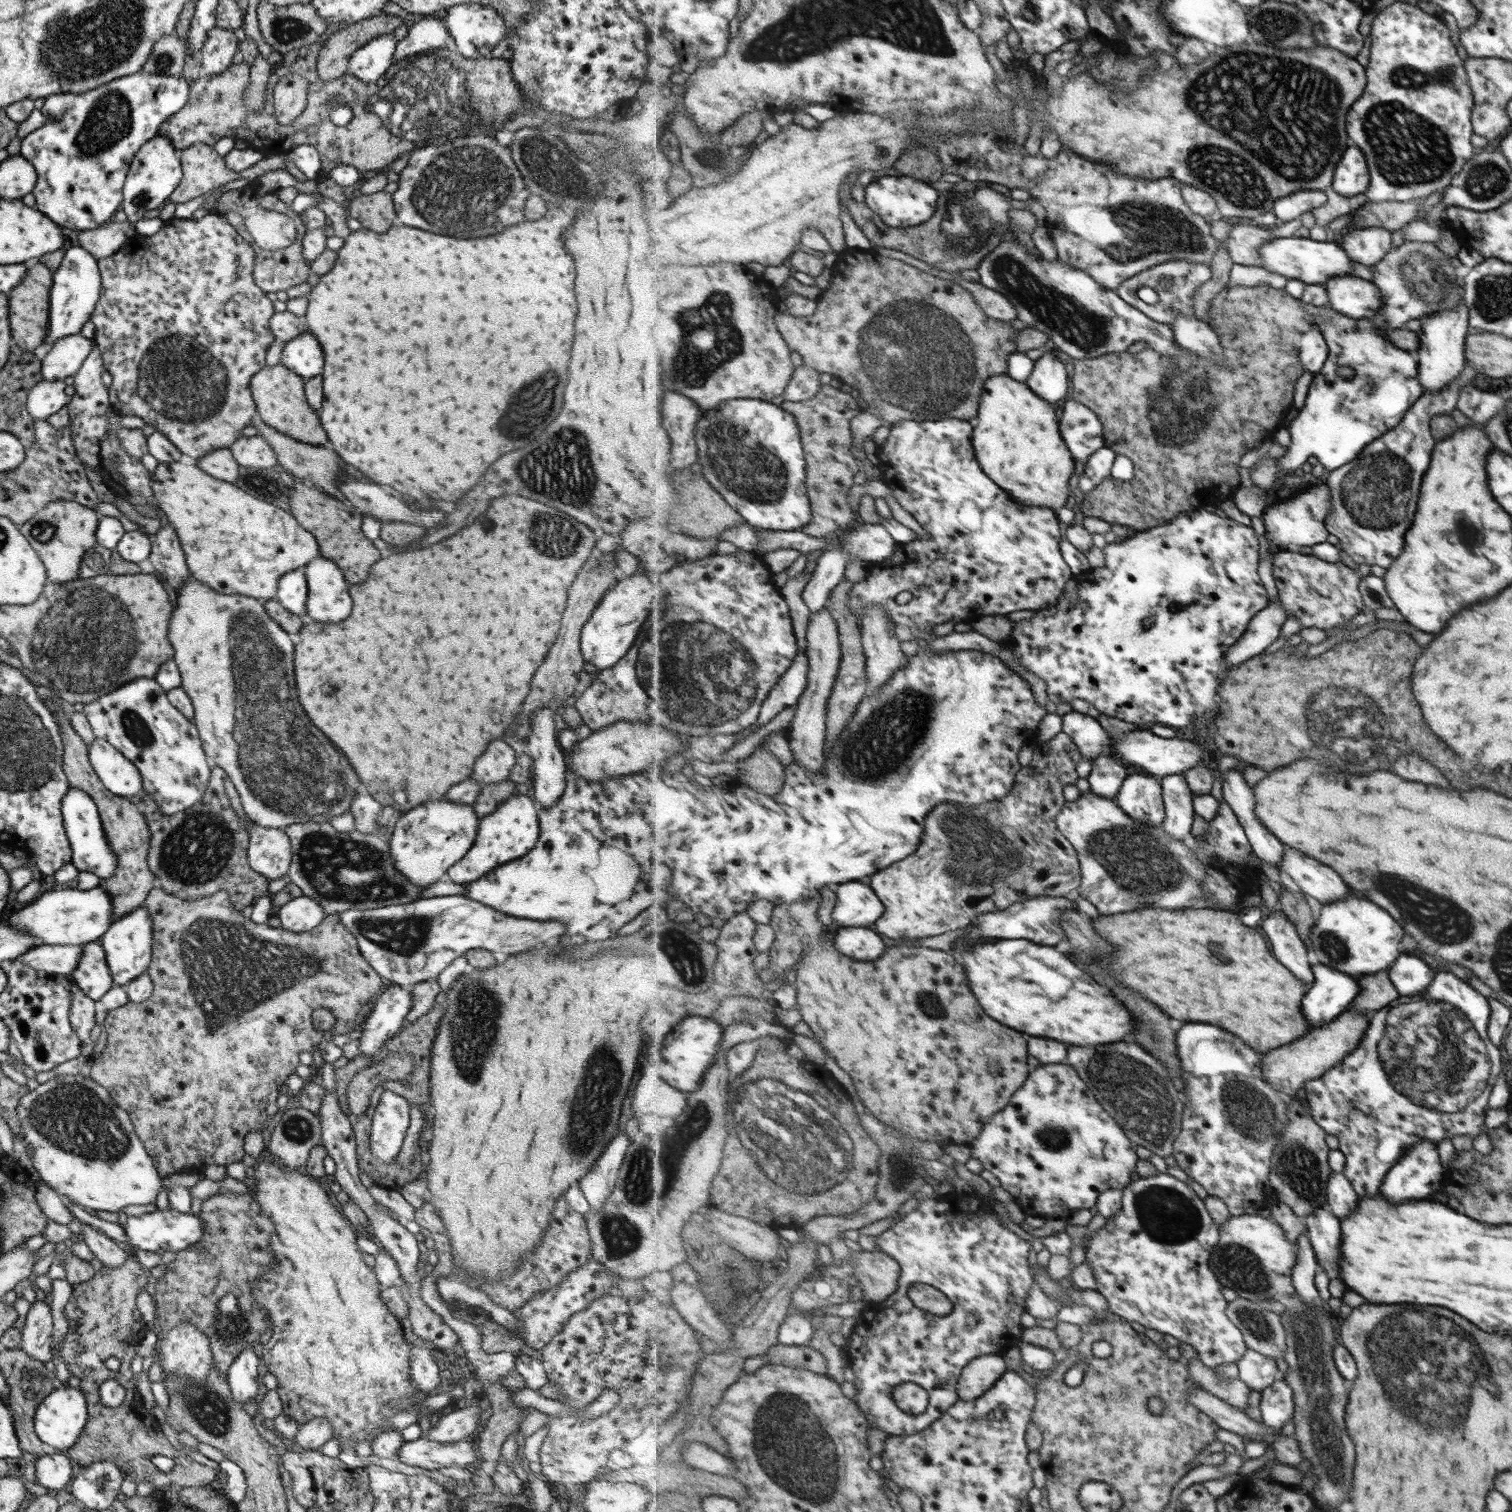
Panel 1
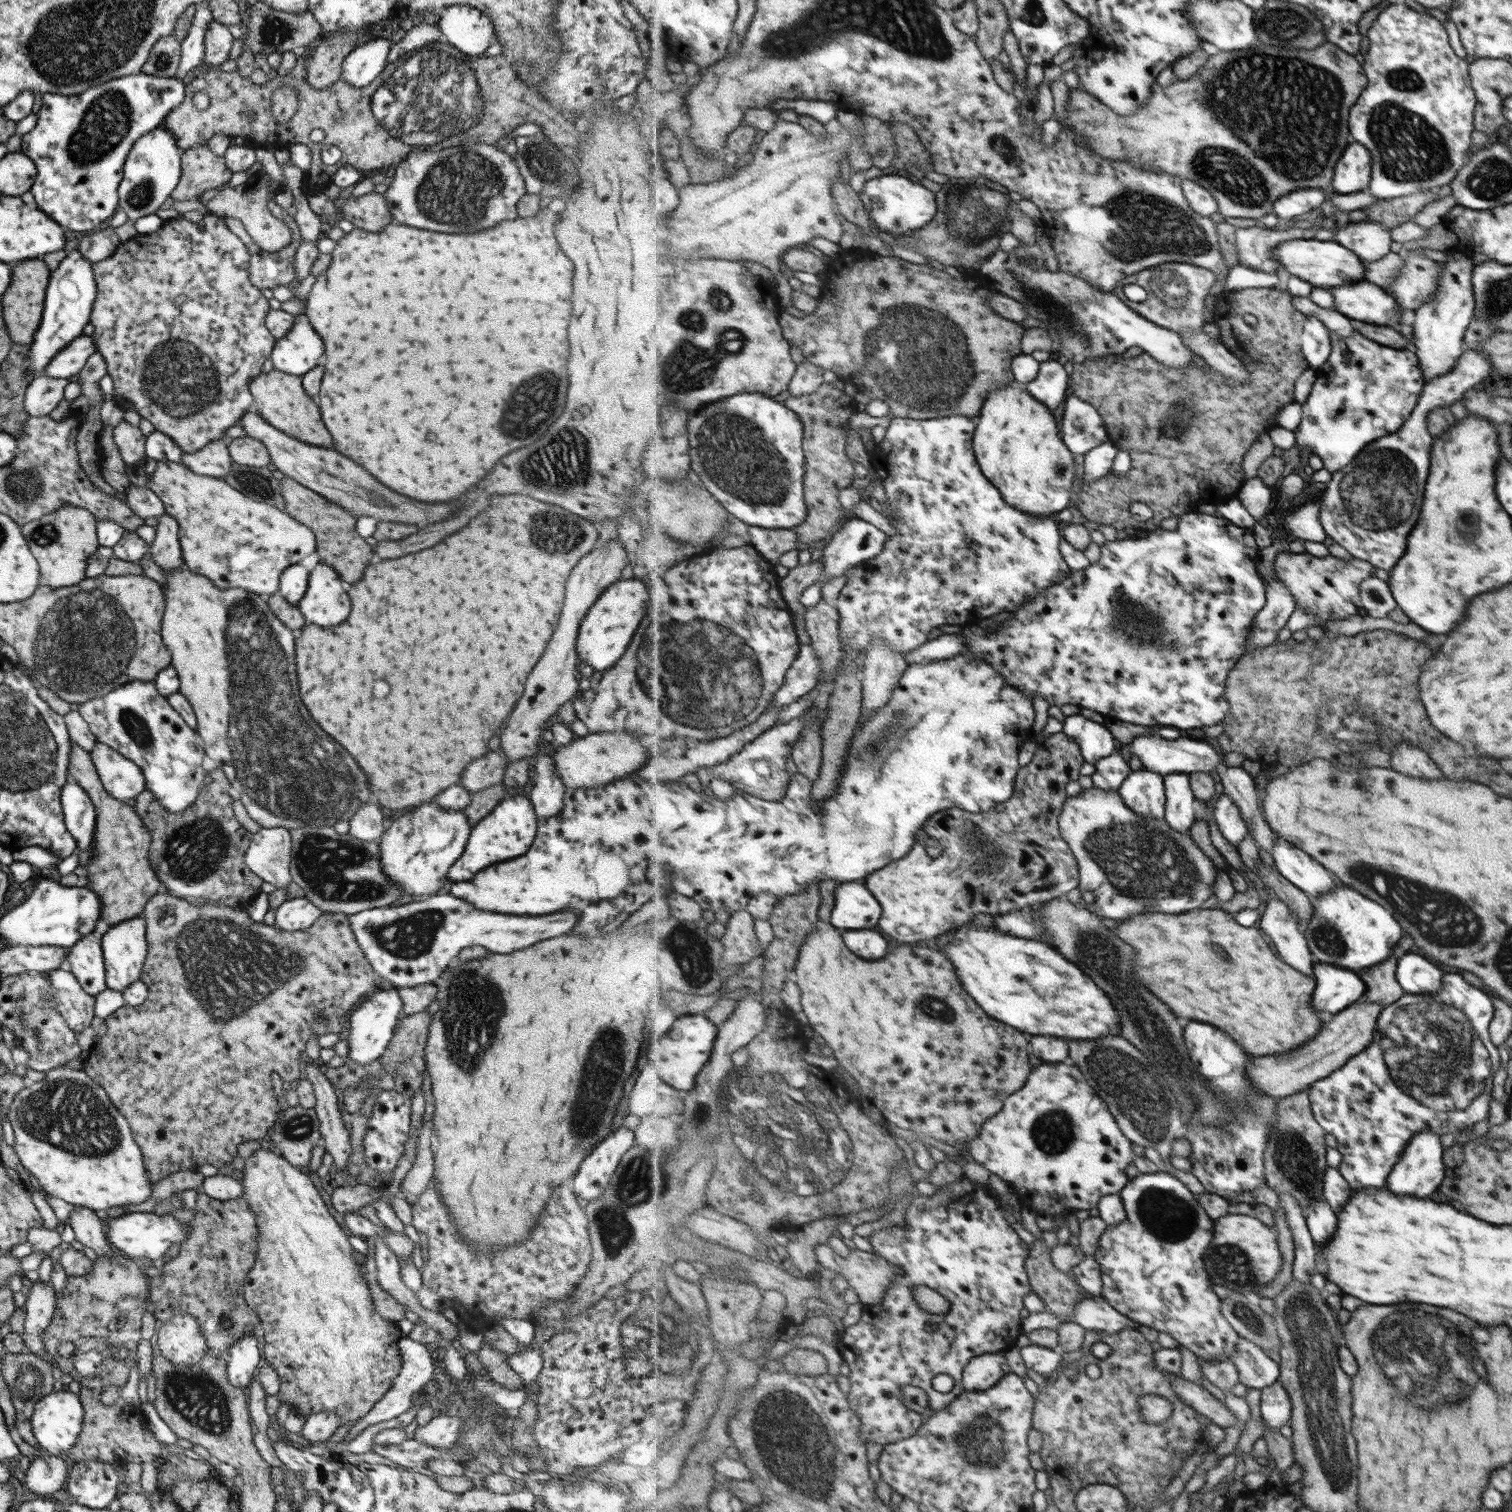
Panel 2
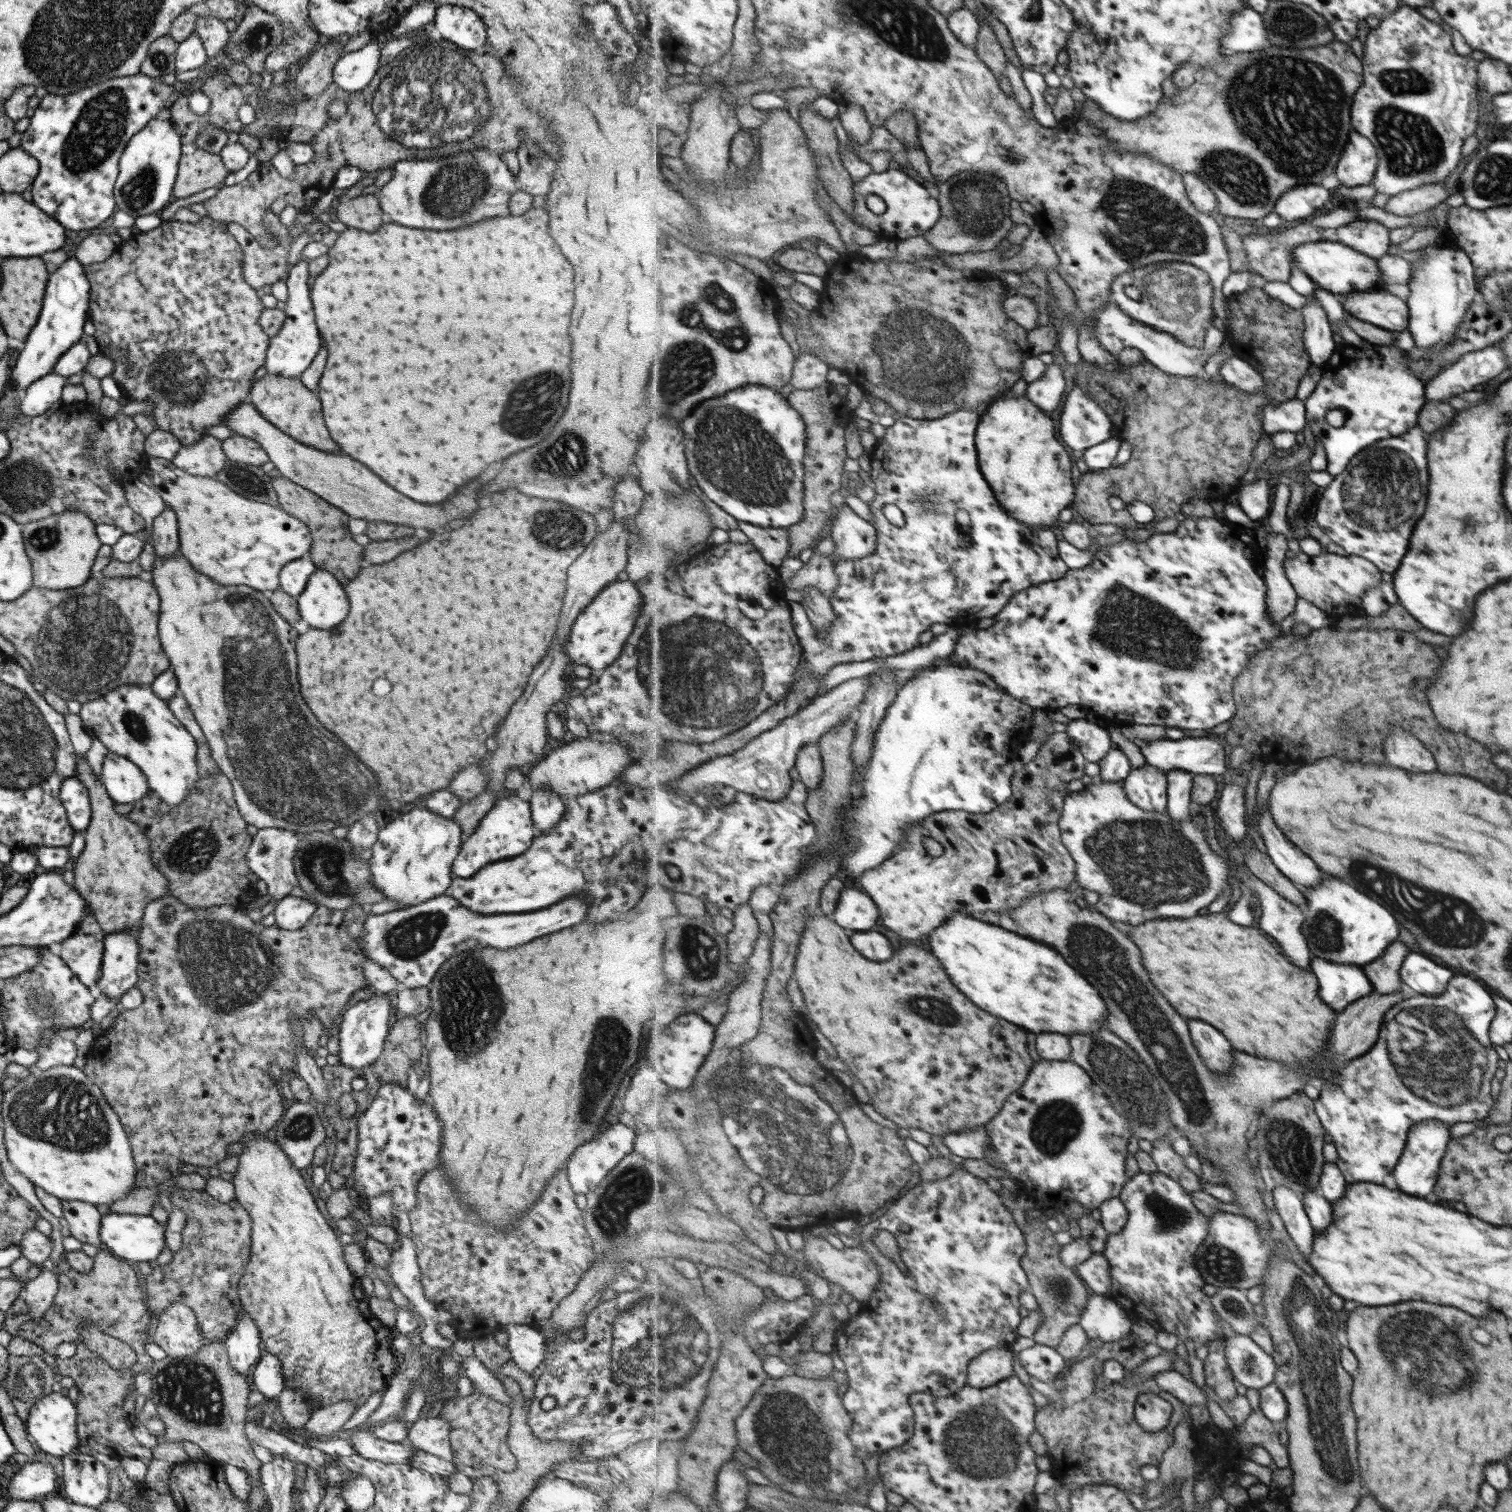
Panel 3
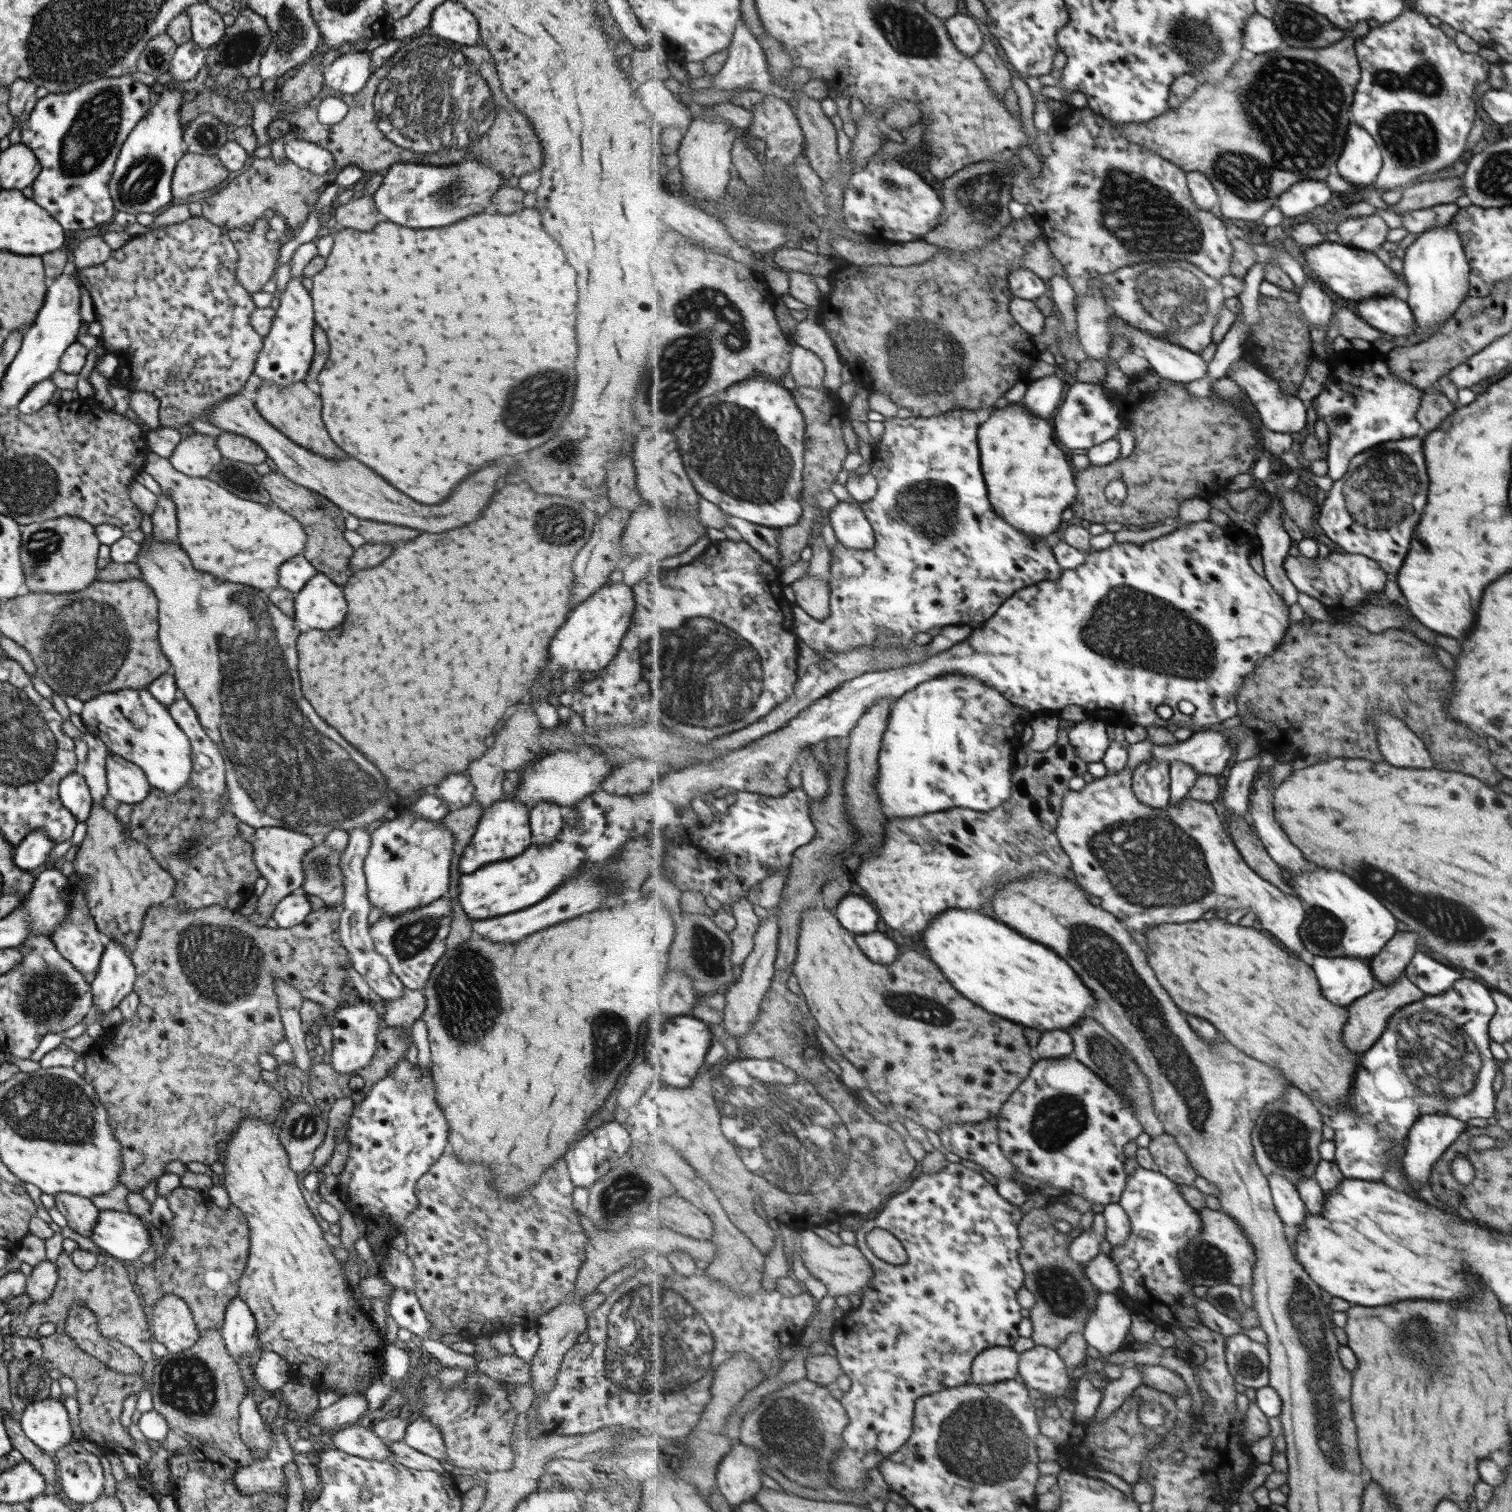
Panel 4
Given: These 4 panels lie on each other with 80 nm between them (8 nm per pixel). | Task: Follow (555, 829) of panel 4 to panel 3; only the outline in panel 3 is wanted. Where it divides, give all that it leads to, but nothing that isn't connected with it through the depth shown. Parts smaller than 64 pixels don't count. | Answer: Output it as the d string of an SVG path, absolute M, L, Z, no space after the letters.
M536 789L529 801L531 807L532 821L537 834L544 834L550 830L565 812L565 804L561 801L559 794L552 789Z

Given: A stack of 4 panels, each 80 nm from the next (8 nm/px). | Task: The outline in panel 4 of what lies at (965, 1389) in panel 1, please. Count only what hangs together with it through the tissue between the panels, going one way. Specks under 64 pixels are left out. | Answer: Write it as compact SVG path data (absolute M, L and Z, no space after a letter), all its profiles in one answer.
M996 1347L979 1354L975 1360L972 1382L996 1384L1014 1380L1019 1372L1021 1353L1014 1347Z

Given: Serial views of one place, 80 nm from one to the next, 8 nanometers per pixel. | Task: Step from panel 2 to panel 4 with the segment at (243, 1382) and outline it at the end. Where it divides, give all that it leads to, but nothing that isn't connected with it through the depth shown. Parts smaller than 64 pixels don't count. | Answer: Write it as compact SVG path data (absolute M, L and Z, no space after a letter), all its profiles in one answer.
M239 1297L232 1298L226 1306L220 1331L228 1352L237 1363L261 1351L253 1312Z

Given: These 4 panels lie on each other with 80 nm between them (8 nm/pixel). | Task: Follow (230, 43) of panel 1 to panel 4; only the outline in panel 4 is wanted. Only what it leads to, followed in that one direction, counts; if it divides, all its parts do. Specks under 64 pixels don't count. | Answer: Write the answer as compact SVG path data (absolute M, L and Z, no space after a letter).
M208 3L192 4L185 10L190 17L193 41L204 50L218 44L224 36L225 28L222 15Z

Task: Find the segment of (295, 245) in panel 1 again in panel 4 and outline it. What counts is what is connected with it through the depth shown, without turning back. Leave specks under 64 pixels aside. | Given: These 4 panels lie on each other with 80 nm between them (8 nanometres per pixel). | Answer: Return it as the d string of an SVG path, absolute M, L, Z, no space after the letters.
M262 216L250 231L238 228L229 230L229 237L238 251L236 281L250 293L261 292L264 284L270 281L276 271L280 247L279 239L275 242L266 239L268 219Z

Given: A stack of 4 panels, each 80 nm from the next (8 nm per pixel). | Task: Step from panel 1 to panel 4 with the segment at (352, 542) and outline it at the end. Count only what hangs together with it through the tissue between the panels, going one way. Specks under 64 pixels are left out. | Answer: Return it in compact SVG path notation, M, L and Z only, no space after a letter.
M271 470L262 475L261 483L270 494L270 498L274 500L274 506L293 516L304 528L308 537L302 554L305 555L306 560L316 568L318 573L325 574L332 582L345 585L354 574L349 566L349 560L356 549L344 539L346 528L341 508L319 492L292 482L278 470Z

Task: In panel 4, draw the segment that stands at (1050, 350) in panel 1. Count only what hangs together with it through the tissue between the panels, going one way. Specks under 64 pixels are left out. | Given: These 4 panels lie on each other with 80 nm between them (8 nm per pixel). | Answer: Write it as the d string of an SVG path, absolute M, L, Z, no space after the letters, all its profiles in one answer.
M1057 374L1045 376L1044 378L1030 381L1028 392L1022 401L1032 413L1048 418L1056 410L1060 409L1060 404L1066 394L1066 382Z

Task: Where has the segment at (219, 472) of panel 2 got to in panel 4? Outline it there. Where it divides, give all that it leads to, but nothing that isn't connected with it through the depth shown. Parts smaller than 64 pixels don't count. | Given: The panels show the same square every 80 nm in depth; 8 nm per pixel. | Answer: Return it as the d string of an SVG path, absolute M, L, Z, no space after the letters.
M194 433L192 436L181 438L169 461L176 470L188 476L204 478L222 457L216 446L216 438Z

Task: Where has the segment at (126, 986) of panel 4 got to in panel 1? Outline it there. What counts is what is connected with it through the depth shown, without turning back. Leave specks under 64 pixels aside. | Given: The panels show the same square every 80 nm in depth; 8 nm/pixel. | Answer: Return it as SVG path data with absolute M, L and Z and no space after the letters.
M140 906L134 912L112 921L101 936L100 943L105 952L109 973L116 985L127 985L147 970L153 953L152 921L149 910Z

